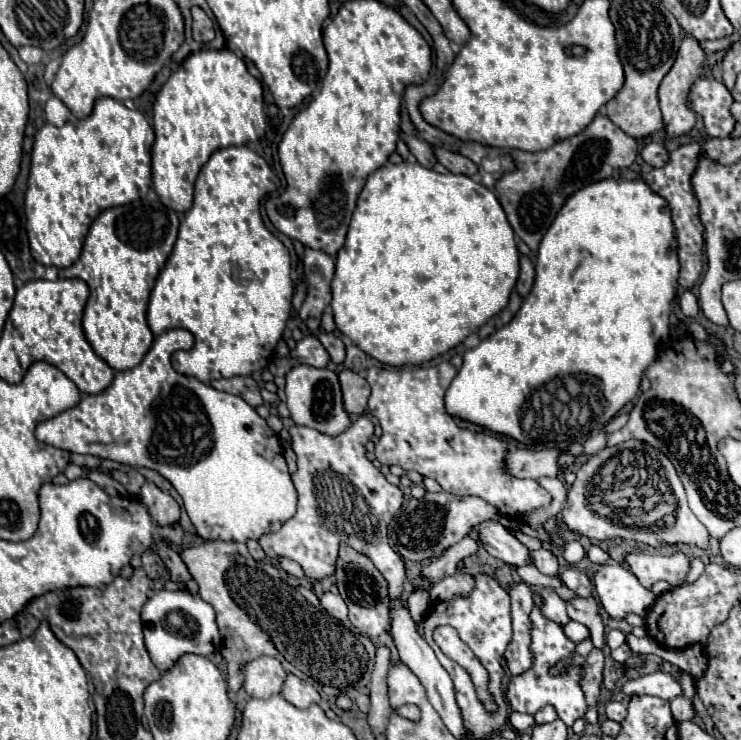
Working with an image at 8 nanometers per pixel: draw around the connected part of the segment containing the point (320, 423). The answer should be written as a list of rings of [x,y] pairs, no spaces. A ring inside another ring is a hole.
[[[299,364],[287,372],[285,380],[287,380],[287,386],[285,386],[287,408],[289,408],[295,424],[315,428],[327,436],[341,434],[343,430],[347,430],[351,426],[351,418],[343,406],[343,394],[341,394],[339,378],[333,370],[329,370],[329,368],[319,370],[319,368],[307,366],[307,364]]]

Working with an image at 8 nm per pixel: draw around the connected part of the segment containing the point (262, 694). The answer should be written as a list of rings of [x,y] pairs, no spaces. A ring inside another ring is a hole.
[[[261,656],[245,666],[243,688],[251,698],[269,698],[271,694],[281,694],[287,672],[281,662],[271,656]]]

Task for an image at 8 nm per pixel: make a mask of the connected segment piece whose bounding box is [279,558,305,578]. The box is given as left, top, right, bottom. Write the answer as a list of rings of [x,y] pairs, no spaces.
[[[279,558],[279,566],[281,566],[287,574],[291,574],[291,576],[297,576],[297,578],[303,578],[303,576],[305,576],[305,574],[303,574],[303,570],[301,570],[301,566],[299,566],[297,562],[293,562],[293,560]]]

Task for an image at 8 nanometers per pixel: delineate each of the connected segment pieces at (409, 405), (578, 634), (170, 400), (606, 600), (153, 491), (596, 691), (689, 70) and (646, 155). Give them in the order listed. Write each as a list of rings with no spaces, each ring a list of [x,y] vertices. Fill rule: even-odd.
[[[441,362],[437,366],[407,366],[389,368],[375,364],[367,368],[367,382],[371,384],[369,410],[379,420],[383,436],[375,444],[377,460],[385,466],[401,466],[415,470],[441,484],[445,492],[457,496],[479,496],[497,506],[499,514],[525,516],[529,510],[547,506],[551,496],[531,478],[511,478],[503,474],[503,458],[509,444],[481,428],[459,428],[445,410],[445,392],[453,382],[453,364]]]
[[[569,620],[567,626],[563,626],[563,632],[575,644],[579,644],[579,642],[583,642],[583,640],[589,638],[589,628],[585,624],[581,624],[581,622],[575,622],[575,620]]]
[[[167,330],[167,332],[163,332],[161,336],[157,336],[155,338],[155,342],[153,342],[153,346],[151,346],[151,350],[147,352],[147,356],[143,358],[143,362],[139,364],[139,366],[135,366],[135,368],[131,368],[131,370],[125,370],[125,372],[117,372],[115,374],[115,378],[113,378],[113,382],[111,382],[111,386],[107,388],[107,390],[103,390],[101,394],[95,394],[95,396],[87,396],[87,398],[83,398],[75,408],[69,408],[69,410],[65,410],[65,412],[61,412],[61,414],[57,414],[57,416],[53,416],[53,418],[49,418],[49,420],[45,420],[45,422],[41,422],[37,428],[35,428],[35,436],[37,436],[37,440],[39,442],[43,442],[43,444],[49,444],[49,446],[55,446],[55,448],[61,448],[61,450],[67,450],[67,452],[75,452],[75,454],[91,454],[91,456],[97,456],[97,458],[105,458],[105,460],[115,460],[115,462],[119,462],[119,464],[125,464],[125,466],[133,466],[133,468],[139,468],[139,466],[149,466],[151,470],[155,470],[155,472],[159,472],[163,478],[167,478],[171,484],[173,484],[173,488],[179,492],[179,496],[183,498],[183,506],[185,506],[185,510],[187,510],[187,514],[189,514],[189,518],[191,518],[191,522],[193,522],[193,526],[195,526],[195,530],[197,530],[197,534],[203,538],[203,540],[227,540],[227,542],[247,542],[247,540],[259,540],[263,534],[271,534],[271,532],[275,532],[275,530],[279,530],[281,526],[283,526],[283,522],[287,522],[289,518],[293,518],[295,516],[295,506],[297,506],[297,490],[295,490],[295,486],[293,486],[293,482],[291,482],[291,474],[289,474],[289,470],[287,470],[287,464],[285,464],[285,458],[283,458],[283,448],[281,448],[281,440],[279,440],[279,436],[277,436],[277,432],[273,432],[269,426],[267,426],[267,422],[263,419],[257,412],[255,412],[255,408],[251,408],[251,406],[247,406],[247,402],[243,402],[243,398],[239,398],[239,396],[233,396],[233,394],[227,394],[227,392],[219,392],[219,390],[213,390],[209,384],[203,384],[203,382],[199,382],[199,380],[195,380],[195,378],[187,378],[187,376],[181,376],[179,372],[175,372],[173,370],[173,366],[171,366],[171,356],[177,352],[177,350],[191,350],[191,346],[195,344],[195,338],[193,338],[193,334],[189,332],[189,330]],[[147,412],[147,416],[143,418],[143,420],[139,420],[139,424],[137,424],[137,428],[135,428],[135,432],[133,432],[133,436],[131,436],[131,440],[129,440],[129,436],[127,436],[127,428],[129,428],[129,422],[133,420],[133,418],[137,418],[139,414],[145,414]]]
[[[621,564],[599,566],[593,584],[599,602],[615,620],[625,620],[627,614],[645,618],[657,598],[651,590],[641,586],[631,570]]]
[[[145,482],[137,498],[147,506],[157,526],[175,526],[179,522],[179,504],[169,494],[161,492],[153,482]]]
[[[597,648],[591,650],[591,654],[587,656],[587,662],[583,664],[583,682],[581,682],[581,687],[585,698],[587,698],[588,706],[583,717],[585,723],[599,723],[597,706],[599,704],[601,690],[603,690],[604,664],[605,656]]]
[[[685,36],[683,42],[681,42],[681,48],[679,48],[679,54],[677,54],[677,60],[675,60],[673,68],[669,70],[669,74],[663,78],[663,82],[659,86],[661,112],[663,112],[663,118],[665,118],[665,124],[667,124],[665,132],[667,132],[669,138],[687,134],[697,122],[697,114],[691,110],[691,104],[687,102],[687,90],[691,90],[691,82],[695,82],[695,78],[701,76],[703,62],[705,62],[705,50],[701,48],[701,44],[695,38]]]
[[[655,142],[647,144],[647,146],[643,148],[641,156],[643,156],[643,160],[645,160],[647,164],[651,164],[651,166],[655,166],[655,168],[665,166],[665,164],[669,162],[669,150],[667,150],[663,144],[655,144]]]

